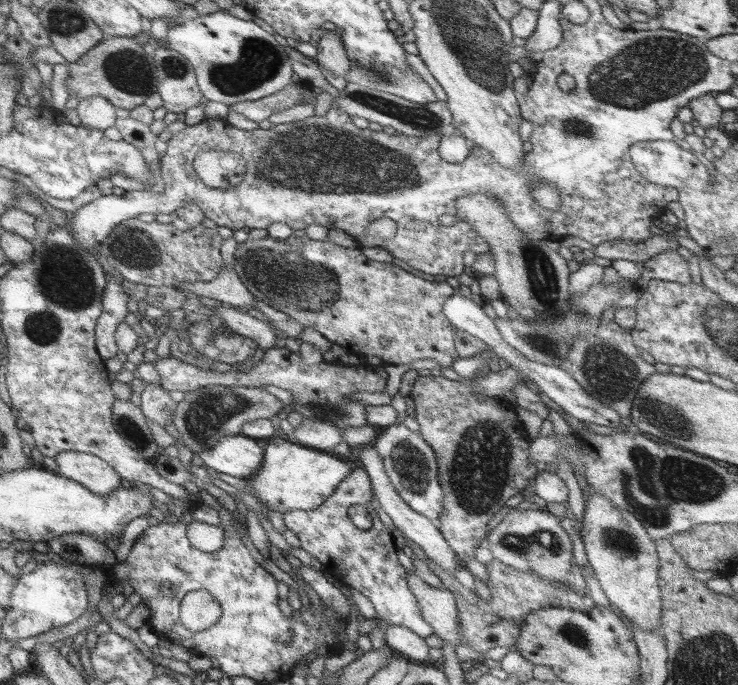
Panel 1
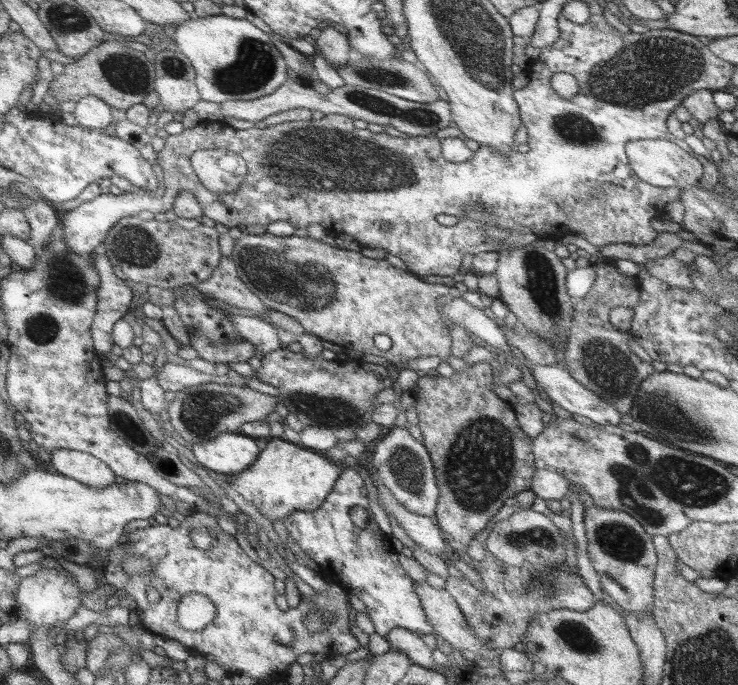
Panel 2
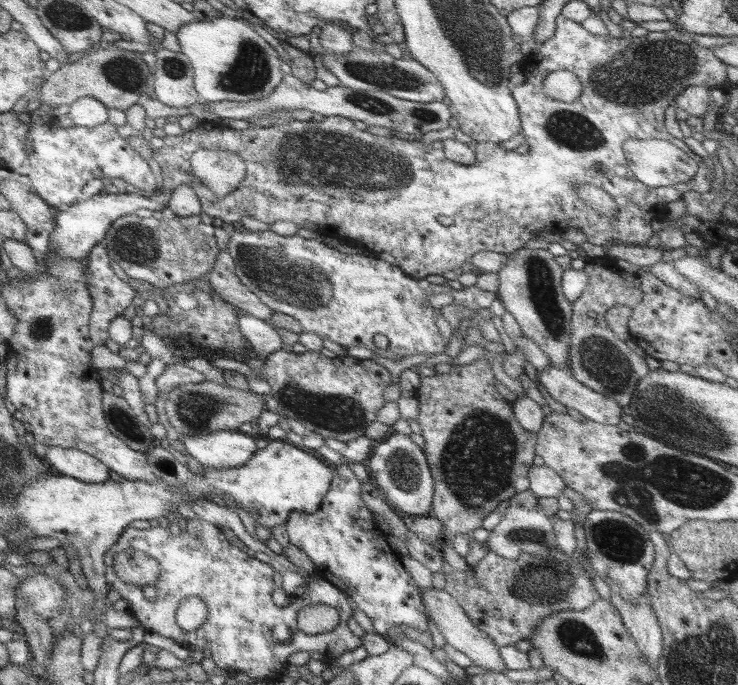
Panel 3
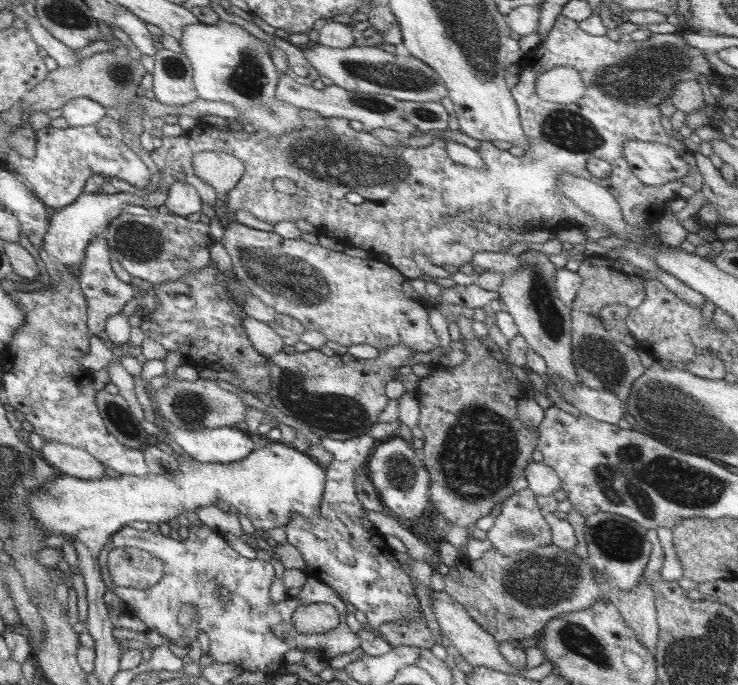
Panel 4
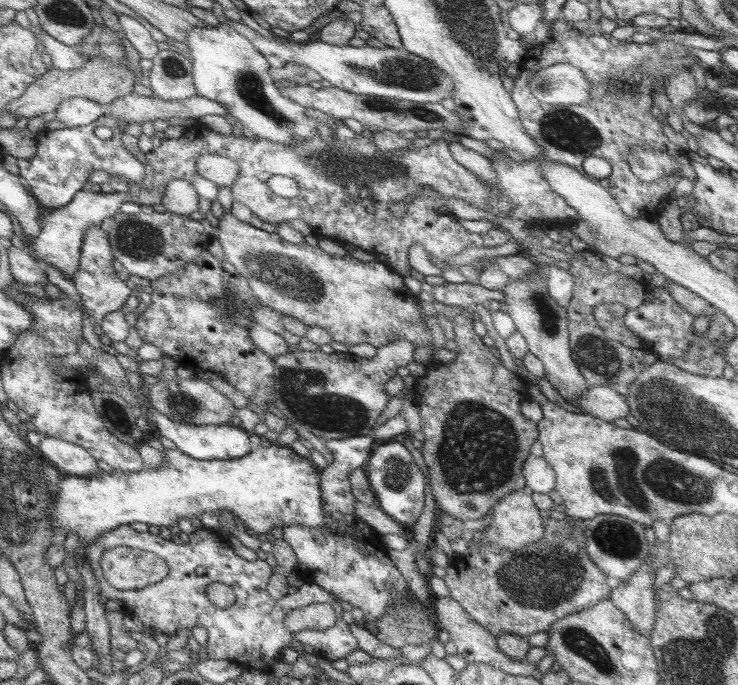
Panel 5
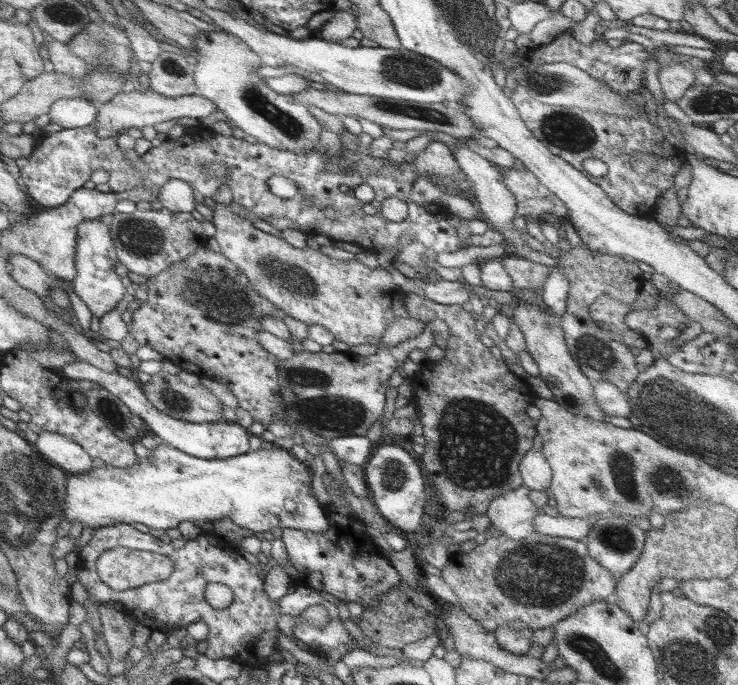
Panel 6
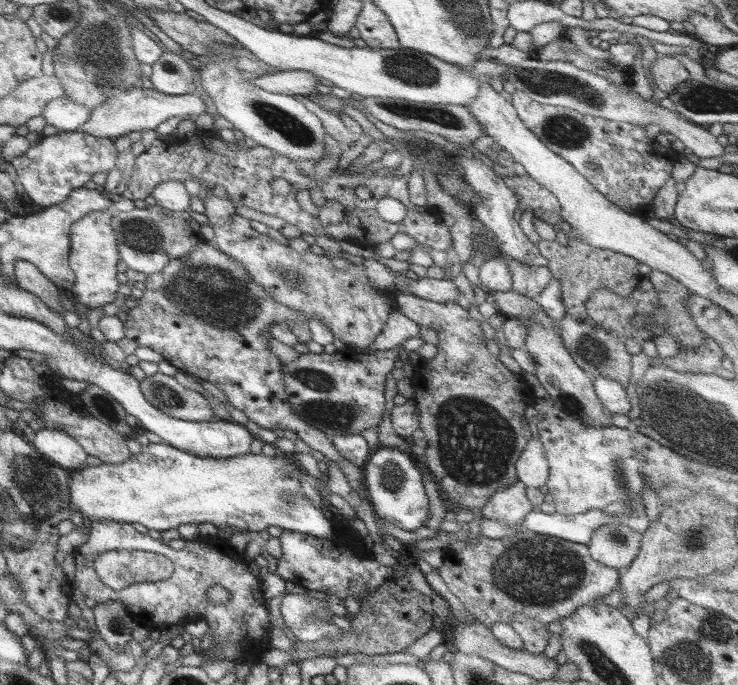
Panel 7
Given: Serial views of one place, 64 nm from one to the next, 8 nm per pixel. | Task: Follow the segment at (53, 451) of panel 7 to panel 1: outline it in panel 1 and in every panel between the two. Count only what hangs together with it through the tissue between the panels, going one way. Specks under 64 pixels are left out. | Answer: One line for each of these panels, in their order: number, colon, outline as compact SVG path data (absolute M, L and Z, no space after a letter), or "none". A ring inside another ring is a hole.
1: M59 452L55 458L57 476L69 478L93 494L111 494L119 488L119 474L101 458L79 452Z
2: M53 450L49 454L51 464L47 468L59 476L73 478L91 488L105 488L115 484L115 474L109 470L109 466L91 454L83 454L79 450Z
3: M47 446L45 452L45 464L59 476L77 478L79 482L105 482L109 480L107 472L109 468L101 464L91 454L85 454L81 450L73 448L59 448L59 446Z
4: M45 440L39 454L45 462L49 462L49 466L53 466L59 472L59 476L71 476L81 480L91 480L91 478L95 480L105 476L103 464L81 448Z
5: M41 436L39 446L35 448L41 452L41 458L61 470L63 476L95 476L99 468L95 466L95 458L81 446L65 442L55 436Z
6: M41 432L33 442L35 452L45 456L53 466L61 468L69 474L81 474L91 470L91 456L73 440L55 434L55 432Z

